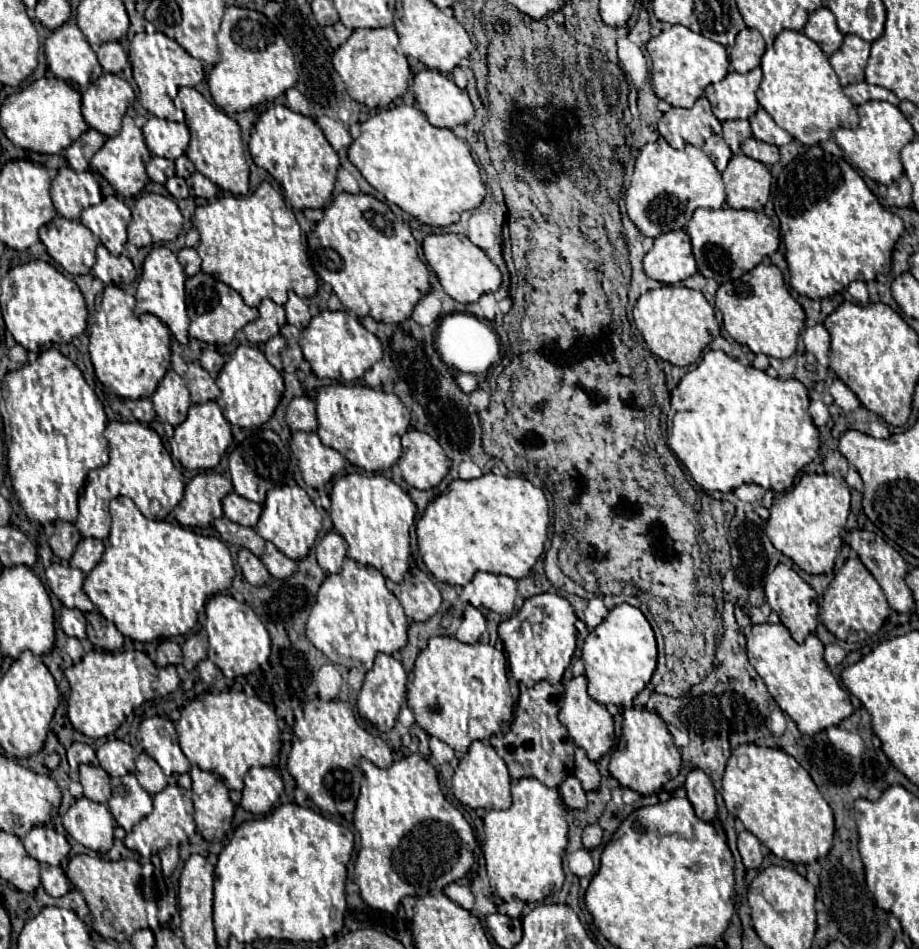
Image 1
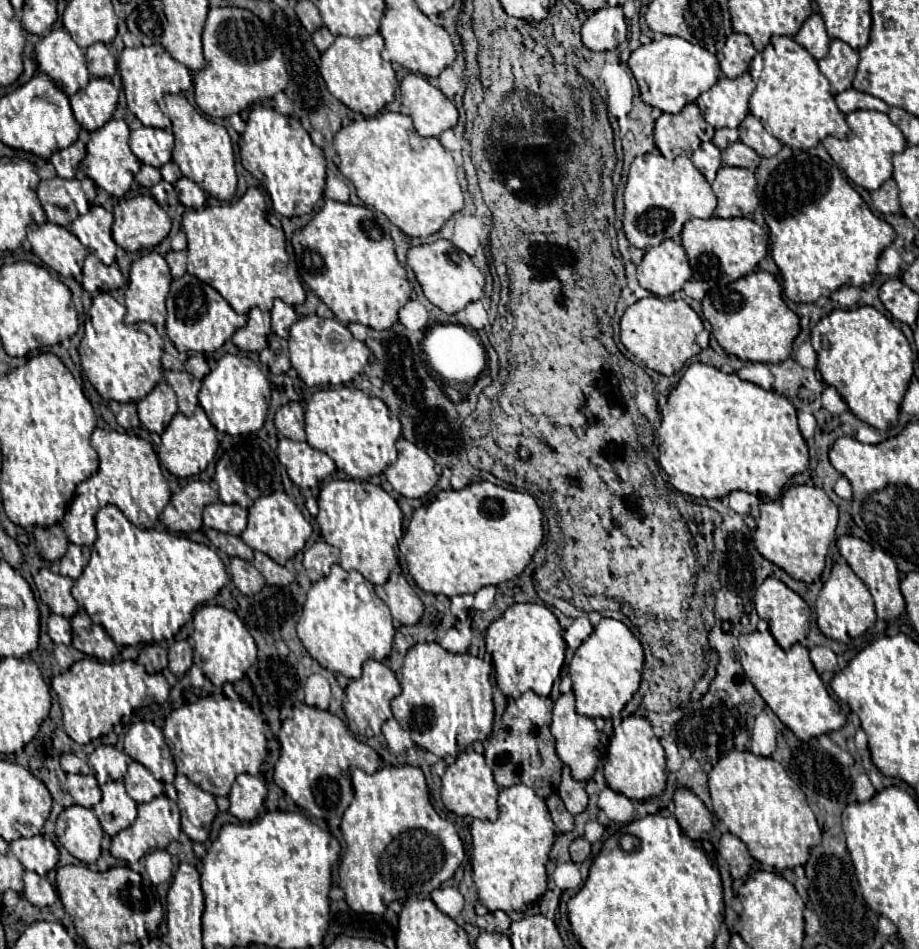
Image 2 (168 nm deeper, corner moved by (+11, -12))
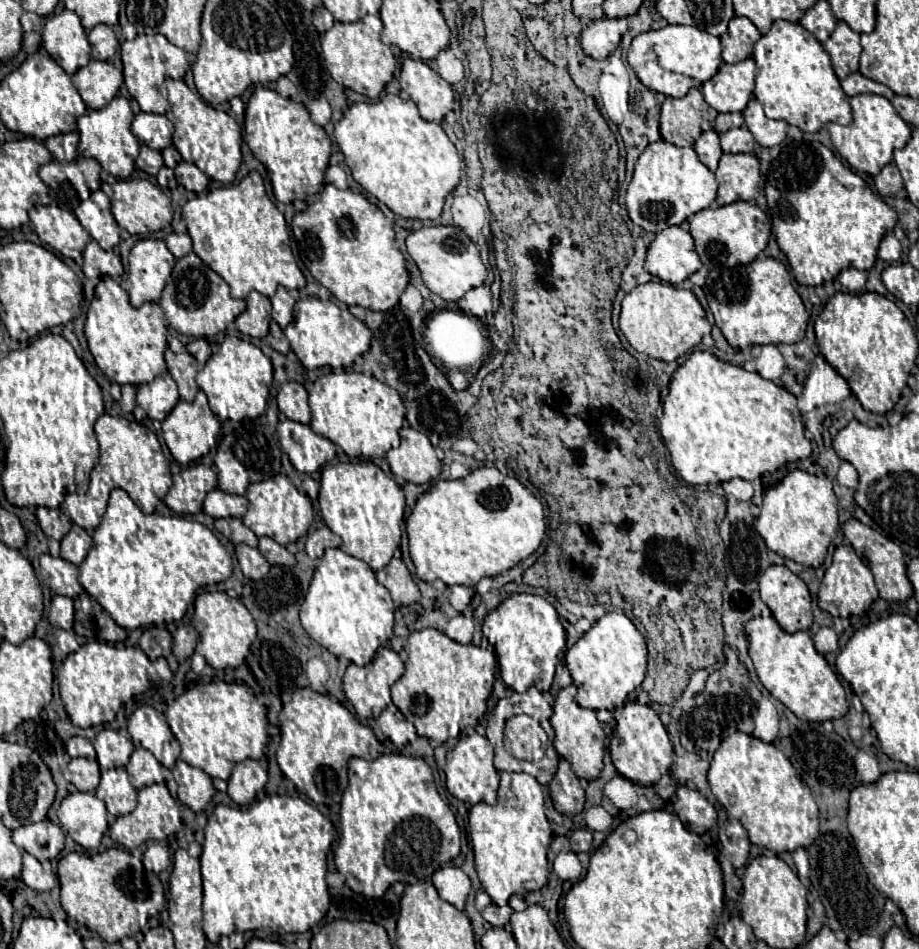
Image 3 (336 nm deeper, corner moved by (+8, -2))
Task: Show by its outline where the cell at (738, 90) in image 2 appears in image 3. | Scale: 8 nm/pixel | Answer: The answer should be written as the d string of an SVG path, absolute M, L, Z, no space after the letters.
M753 58L737 64L723 64L719 72L703 84L703 96L717 112L741 112L751 100L757 66Z

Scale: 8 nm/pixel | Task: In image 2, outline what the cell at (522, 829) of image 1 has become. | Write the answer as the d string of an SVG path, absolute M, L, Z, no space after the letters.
M524 784L502 788L498 806L500 816L496 822L474 820L470 826L473 880L480 902L490 912L524 912L528 904L536 902L546 892L546 862L556 838L554 822L548 814L546 802Z

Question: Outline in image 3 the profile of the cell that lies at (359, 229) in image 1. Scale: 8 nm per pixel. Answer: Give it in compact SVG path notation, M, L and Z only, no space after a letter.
M325 184L319 198L293 216L291 230L303 264L309 268L313 278L343 304L357 304L383 312L399 302L399 296L409 284L409 276L405 258L395 246L393 220L363 194Z

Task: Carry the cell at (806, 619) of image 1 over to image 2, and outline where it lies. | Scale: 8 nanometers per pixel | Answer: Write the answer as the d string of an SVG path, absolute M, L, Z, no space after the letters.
M770 576L770 578L766 578L766 580L756 588L754 606L756 606L758 616L768 622L770 632L774 634L776 642L778 642L784 650L788 650L788 648L790 648L792 644L796 644L796 642L804 642L804 640L806 640L808 628L810 628L810 606L808 606L796 592L792 592L784 582L780 582L778 578Z

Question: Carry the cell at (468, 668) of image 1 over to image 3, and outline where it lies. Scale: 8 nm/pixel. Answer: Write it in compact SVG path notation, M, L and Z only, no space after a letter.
M425 628L409 636L405 652L409 654L405 674L393 684L391 698L403 716L415 726L419 736L443 744L459 738L467 726L475 726L483 720L497 670L497 658L490 648L455 644L455 640L443 632Z

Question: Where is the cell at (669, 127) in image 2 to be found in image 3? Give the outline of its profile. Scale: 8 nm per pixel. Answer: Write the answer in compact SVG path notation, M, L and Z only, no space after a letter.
M691 88L683 98L665 98L661 106L661 136L675 146L693 146L701 132L713 128L718 112L710 107L697 88Z

